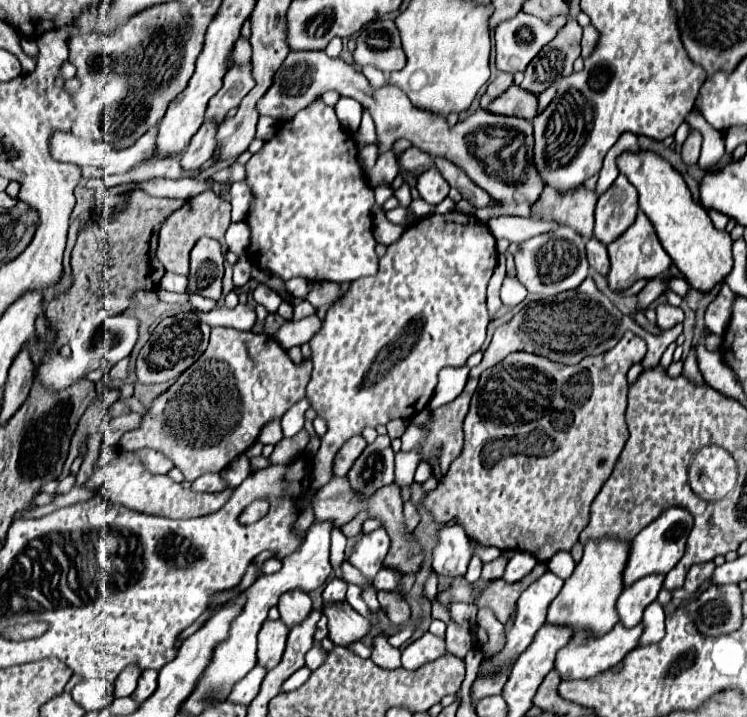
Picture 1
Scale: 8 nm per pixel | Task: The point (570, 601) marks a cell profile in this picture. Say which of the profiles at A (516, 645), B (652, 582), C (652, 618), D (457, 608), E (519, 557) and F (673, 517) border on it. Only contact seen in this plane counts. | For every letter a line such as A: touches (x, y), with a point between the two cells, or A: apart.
A: touches (552, 600)
B: touches (615, 605)
C: apart
D: apart
E: apart
F: touches (626, 564)

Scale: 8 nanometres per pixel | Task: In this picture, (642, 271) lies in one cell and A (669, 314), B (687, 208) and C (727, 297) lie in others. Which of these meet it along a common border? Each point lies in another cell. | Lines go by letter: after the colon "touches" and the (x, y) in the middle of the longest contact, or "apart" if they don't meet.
A: apart
B: touches (657, 235)
C: apart

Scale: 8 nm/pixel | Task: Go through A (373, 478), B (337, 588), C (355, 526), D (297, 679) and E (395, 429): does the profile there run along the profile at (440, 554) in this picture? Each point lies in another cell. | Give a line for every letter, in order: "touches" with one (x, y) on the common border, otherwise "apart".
A: apart
B: apart
C: apart
D: apart
E: apart

